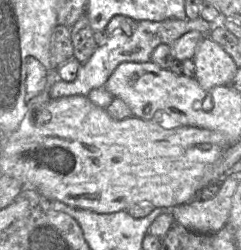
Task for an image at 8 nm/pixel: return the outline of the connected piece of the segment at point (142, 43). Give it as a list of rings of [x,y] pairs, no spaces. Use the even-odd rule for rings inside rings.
[[[200,17],[197,19],[186,18],[184,20],[167,19],[159,22],[148,20],[137,21],[131,35],[127,35],[121,31],[108,35],[106,42],[101,46],[97,46],[91,57],[80,65],[74,81],[55,81],[49,88],[50,98],[61,98],[72,95],[87,96],[92,89],[103,87],[111,73],[120,63],[148,62],[151,60],[152,52],[160,44],[172,45],[182,35],[190,31],[199,31],[203,34],[208,34],[213,25]]]

